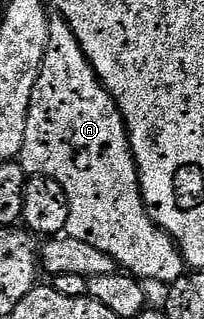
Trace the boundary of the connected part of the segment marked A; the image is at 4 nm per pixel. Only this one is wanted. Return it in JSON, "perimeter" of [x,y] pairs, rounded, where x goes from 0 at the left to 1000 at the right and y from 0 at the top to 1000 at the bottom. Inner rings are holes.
{"perimeter":[[[250,53],[240,135],[221,147],[221,185],[162,273],[162,310],[142,323],[142,373],[123,386],[123,448],[83,495],[142,549],[206,549],[299,574],[338,624],[338,699],[324,740],[475,774],[564,815],[588,846],[706,887],[784,881],[828,900],[907,865],[907,821],[877,793],[877,771],[799,718],[765,708],[725,668],[686,596],[681,530],[647,486],[608,367],[534,285],[485,254],[436,185],[397,160],[338,72],[304,53]]]}

